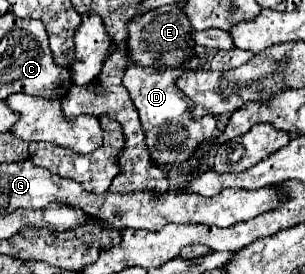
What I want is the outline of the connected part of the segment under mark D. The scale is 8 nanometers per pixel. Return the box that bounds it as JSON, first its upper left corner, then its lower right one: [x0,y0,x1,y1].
[123,64,215,170]

